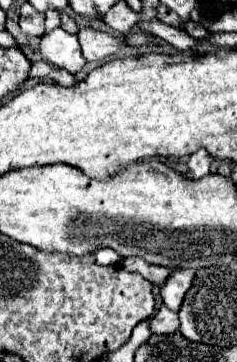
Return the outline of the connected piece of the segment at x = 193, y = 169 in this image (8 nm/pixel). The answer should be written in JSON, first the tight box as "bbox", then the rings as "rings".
{"bbox":[186,150,212,180],"rings":[[[198,150],[190,156],[188,160],[188,172],[186,172],[186,178],[190,180],[198,180],[206,174],[210,174],[210,164],[212,164],[212,158],[206,154],[206,150]]]}

